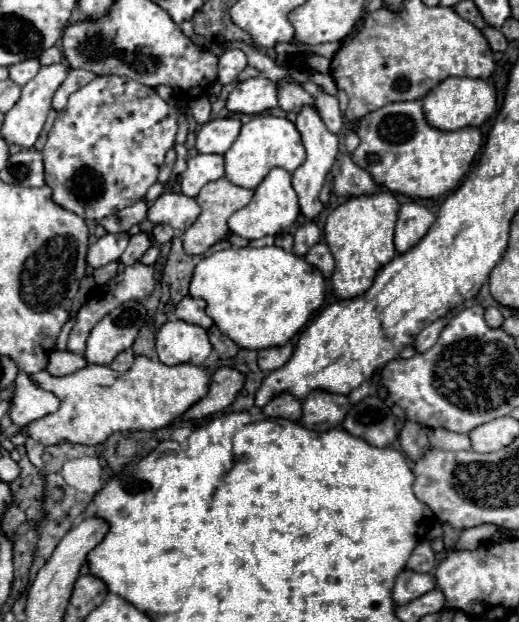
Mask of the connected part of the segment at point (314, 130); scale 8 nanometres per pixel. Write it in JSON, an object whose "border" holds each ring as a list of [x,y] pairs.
{"border":[[[304,105],[304,109],[300,109],[298,117],[296,117],[296,129],[302,135],[302,143],[306,147],[306,161],[292,173],[292,187],[298,193],[298,201],[300,201],[300,211],[308,217],[314,219],[320,211],[322,211],[322,203],[318,199],[322,185],[326,181],[326,175],[330,171],[330,167],[334,165],[336,153],[338,153],[338,137],[334,133],[328,131],[328,127],[324,125],[318,109],[314,105]]]}

